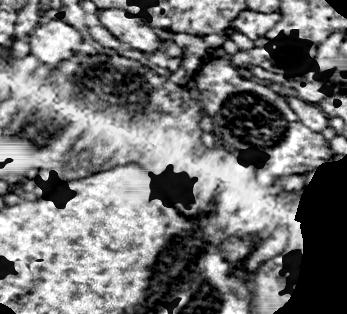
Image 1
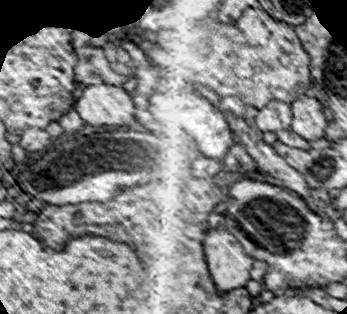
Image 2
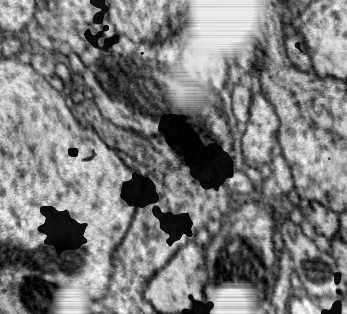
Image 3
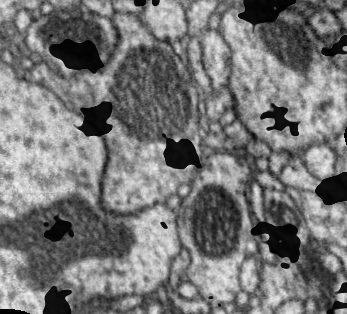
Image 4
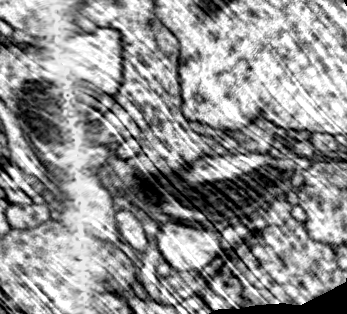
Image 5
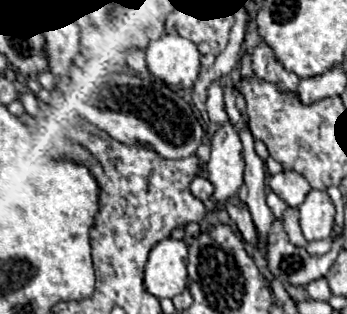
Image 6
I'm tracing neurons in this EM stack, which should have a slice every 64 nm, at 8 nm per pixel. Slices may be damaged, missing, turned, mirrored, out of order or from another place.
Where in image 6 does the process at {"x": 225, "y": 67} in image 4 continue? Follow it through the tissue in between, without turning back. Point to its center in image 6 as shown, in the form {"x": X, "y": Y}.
{"x": 227, "y": 166}

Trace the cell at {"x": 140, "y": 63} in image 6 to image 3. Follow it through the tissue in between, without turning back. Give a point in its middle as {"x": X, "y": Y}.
{"x": 170, "y": 53}

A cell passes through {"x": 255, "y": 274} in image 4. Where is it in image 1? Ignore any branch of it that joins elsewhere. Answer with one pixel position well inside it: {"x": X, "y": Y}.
{"x": 309, "y": 113}

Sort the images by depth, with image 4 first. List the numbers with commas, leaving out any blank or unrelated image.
4, 1, 3, 5, 2, 6

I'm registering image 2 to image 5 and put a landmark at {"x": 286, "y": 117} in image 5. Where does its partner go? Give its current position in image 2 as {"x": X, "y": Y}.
{"x": 21, "y": 240}

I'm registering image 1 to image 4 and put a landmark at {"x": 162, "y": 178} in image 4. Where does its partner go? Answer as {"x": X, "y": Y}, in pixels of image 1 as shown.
{"x": 183, "y": 137}

